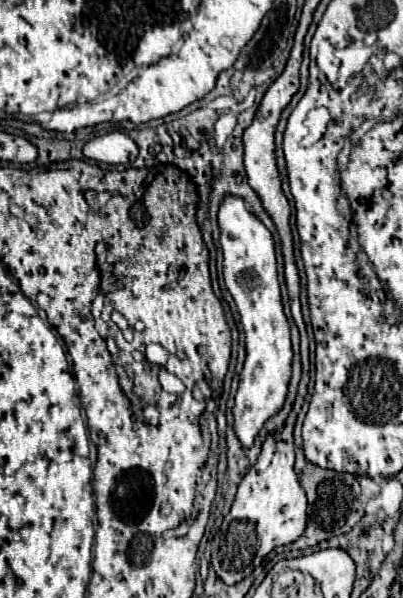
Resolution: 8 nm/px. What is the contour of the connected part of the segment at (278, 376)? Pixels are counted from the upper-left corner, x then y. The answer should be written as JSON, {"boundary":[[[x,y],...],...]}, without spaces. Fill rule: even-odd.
{"boundary":[[[226,194],[220,210],[218,210],[218,226],[220,226],[220,246],[224,252],[224,282],[226,288],[230,290],[238,312],[240,312],[240,322],[244,326],[246,334],[246,362],[244,370],[240,374],[240,386],[234,398],[234,432],[244,450],[254,446],[254,440],[262,426],[282,410],[286,394],[288,394],[288,382],[292,376],[292,344],[290,344],[290,326],[282,310],[280,302],[280,284],[278,284],[278,274],[276,274],[276,256],[274,256],[274,238],[270,230],[262,224],[262,220],[248,208],[248,204],[234,194]]]}

